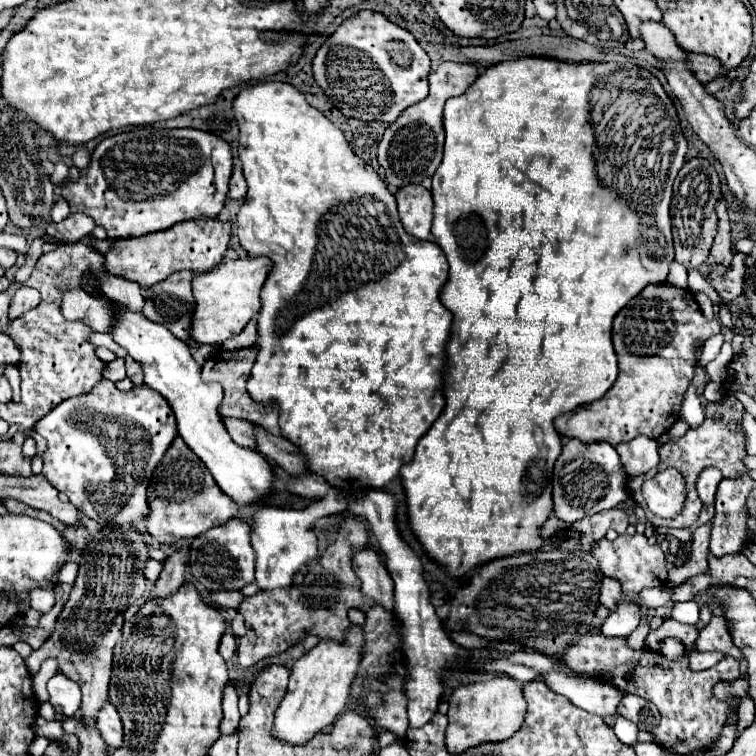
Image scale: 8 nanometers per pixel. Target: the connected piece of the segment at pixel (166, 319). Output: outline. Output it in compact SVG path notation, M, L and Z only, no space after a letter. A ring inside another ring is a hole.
M179 271L153 287L145 287L143 313L147 319L165 325L175 337L191 345L191 349L197 349L197 343L191 339L191 321L195 313L191 279L191 271Z

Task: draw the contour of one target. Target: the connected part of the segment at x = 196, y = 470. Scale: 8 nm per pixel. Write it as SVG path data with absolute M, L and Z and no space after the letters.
M181 437L173 441L153 473L153 479L149 483L149 505L151 515L145 521L145 529L155 543L167 545L175 545L181 539L197 537L213 527L219 527L221 523L227 523L239 513L237 503L233 503L233 499L229 499L229 495L225 495L217 487L201 459L197 459L197 455L189 451Z

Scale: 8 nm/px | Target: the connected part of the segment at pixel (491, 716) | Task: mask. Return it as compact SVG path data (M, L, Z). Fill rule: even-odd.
M509 675L461 685L449 697L449 727L445 737L447 749L451 753L461 753L487 741L503 741L521 729L521 725L525 723L525 713L527 701L523 697L523 689Z

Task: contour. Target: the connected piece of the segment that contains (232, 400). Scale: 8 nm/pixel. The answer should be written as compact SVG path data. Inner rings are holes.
M257 345L253 347L245 347L245 349L237 349L237 351L217 351L213 353L205 365L203 365L203 379L205 381L221 381L225 387L225 403L221 403L221 415L223 417L241 417L241 419L249 419L259 423L263 429L267 429L273 435L281 435L281 427L279 427L279 413L277 407L265 407L253 401L253 397L247 391L247 379L251 377L251 367L255 363L259 349Z

